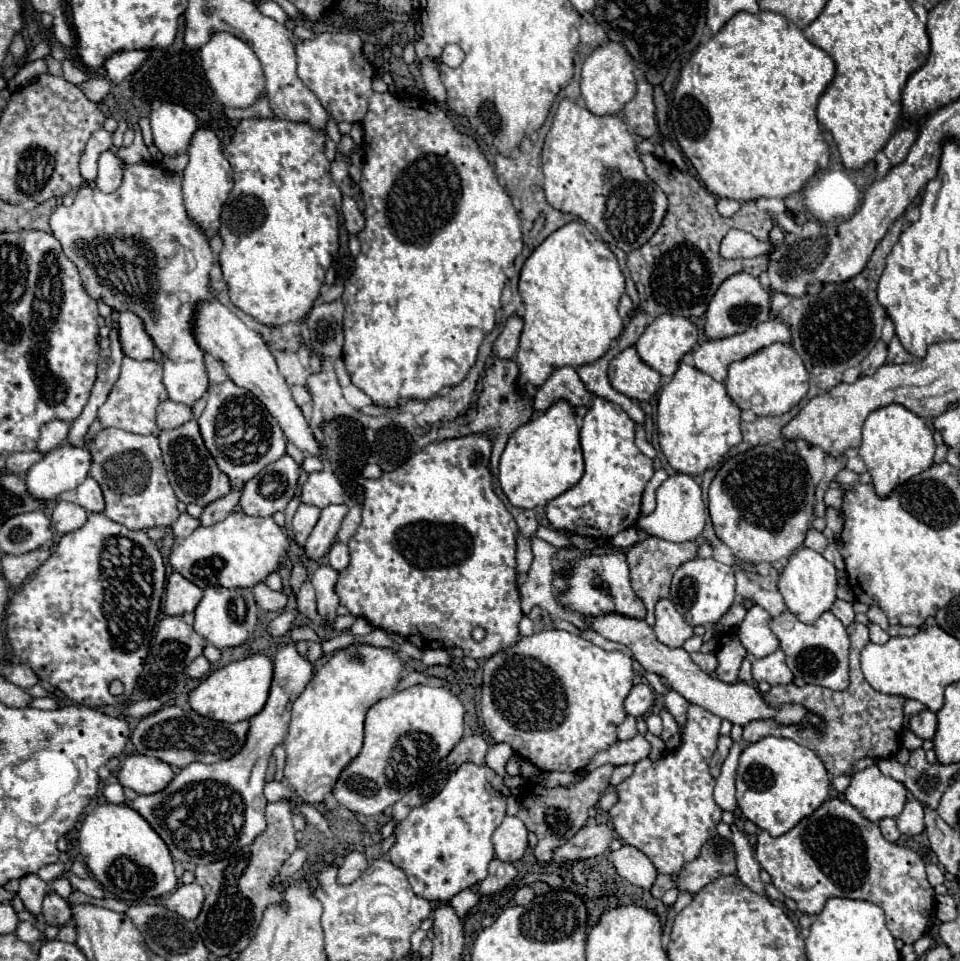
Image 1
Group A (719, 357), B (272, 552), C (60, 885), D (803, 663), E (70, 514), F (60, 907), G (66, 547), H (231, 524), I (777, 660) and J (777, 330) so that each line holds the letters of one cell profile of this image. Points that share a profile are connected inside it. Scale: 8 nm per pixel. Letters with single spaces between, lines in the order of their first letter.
A J
B H
C
D
E
F
G
I

